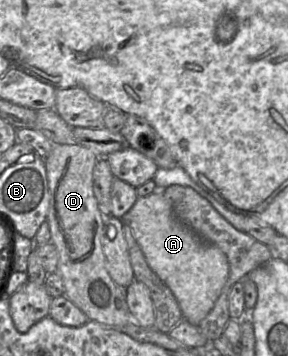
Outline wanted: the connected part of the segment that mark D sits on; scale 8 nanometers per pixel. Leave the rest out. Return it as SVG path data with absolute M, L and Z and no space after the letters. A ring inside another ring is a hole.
M78 143L54 145L45 160L49 187L48 222L51 242L57 248L59 261L57 273L64 285L64 295L88 318L112 328L121 328L132 320L126 301L126 288L116 284L105 267L102 249L104 215L99 210L93 190L93 169L100 156Z

